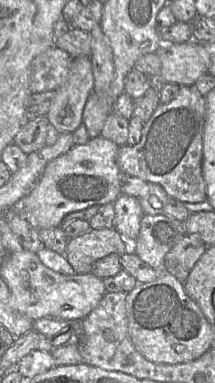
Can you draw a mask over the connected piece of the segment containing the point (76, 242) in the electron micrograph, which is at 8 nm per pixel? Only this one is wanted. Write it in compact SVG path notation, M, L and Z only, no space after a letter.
M115 228L90 229L69 239L65 257L77 274L87 274L97 260L113 253L121 256L130 247Z

